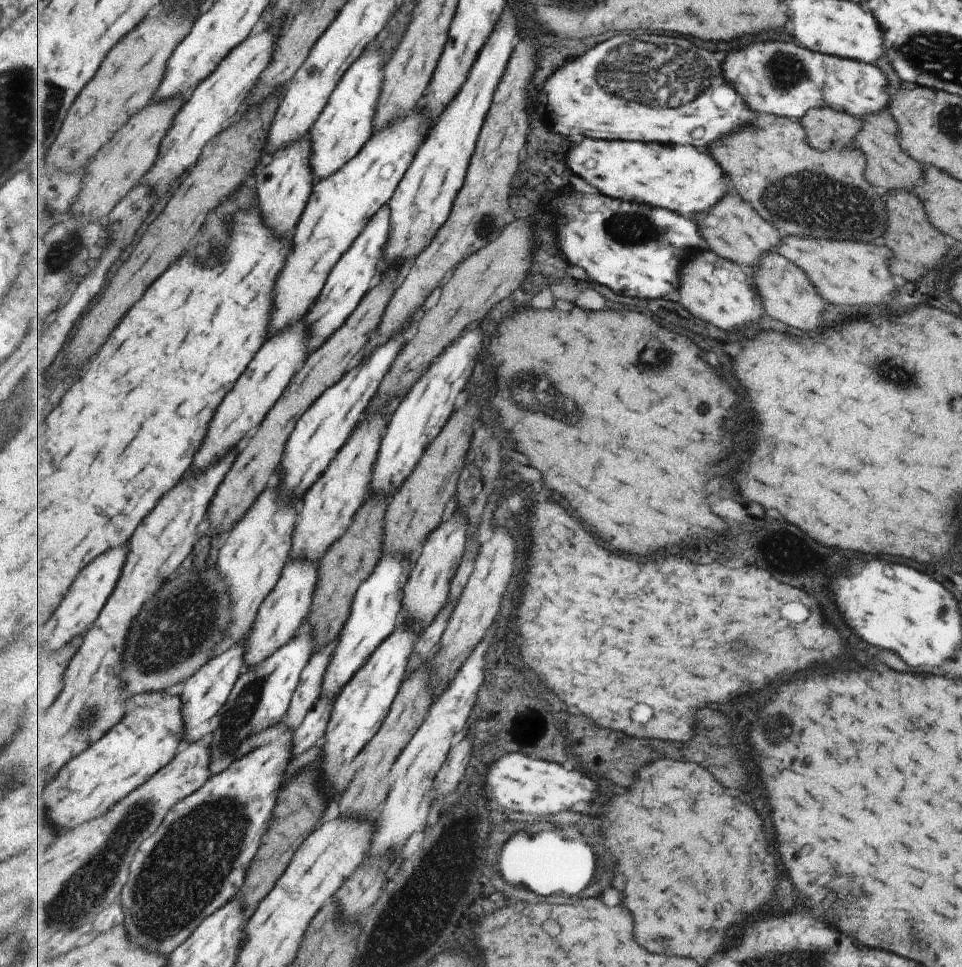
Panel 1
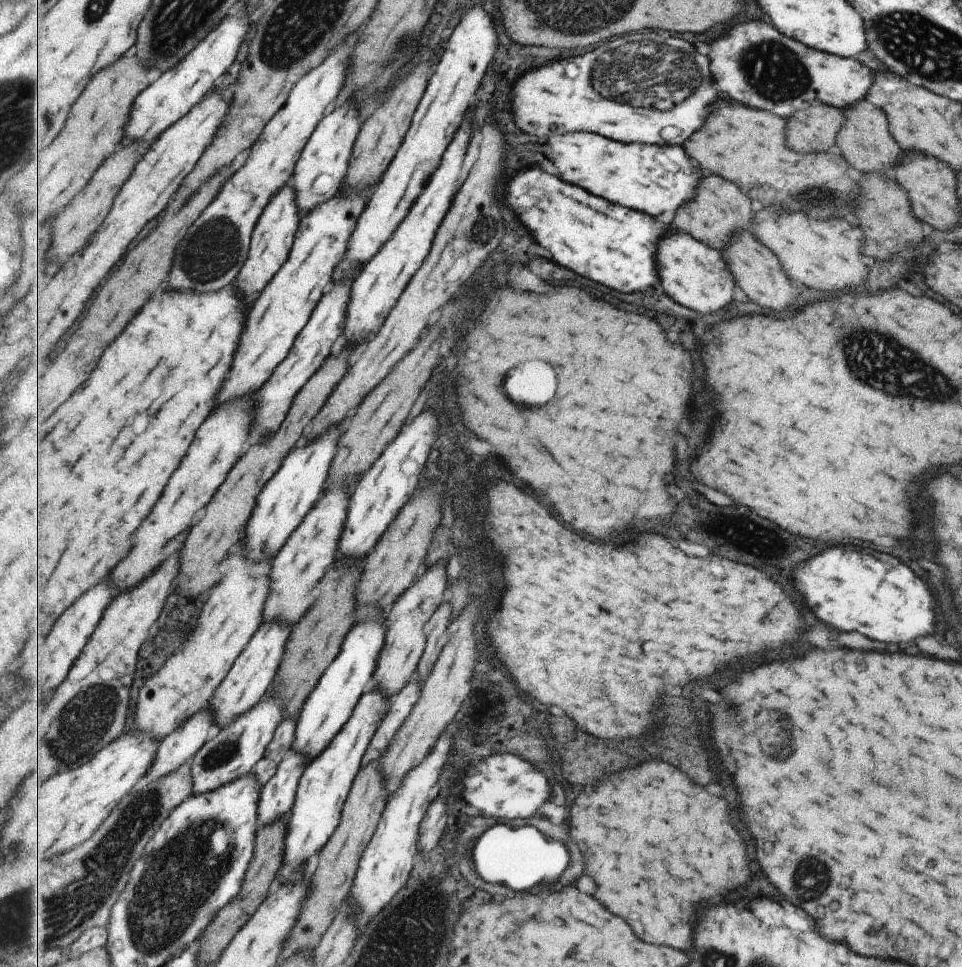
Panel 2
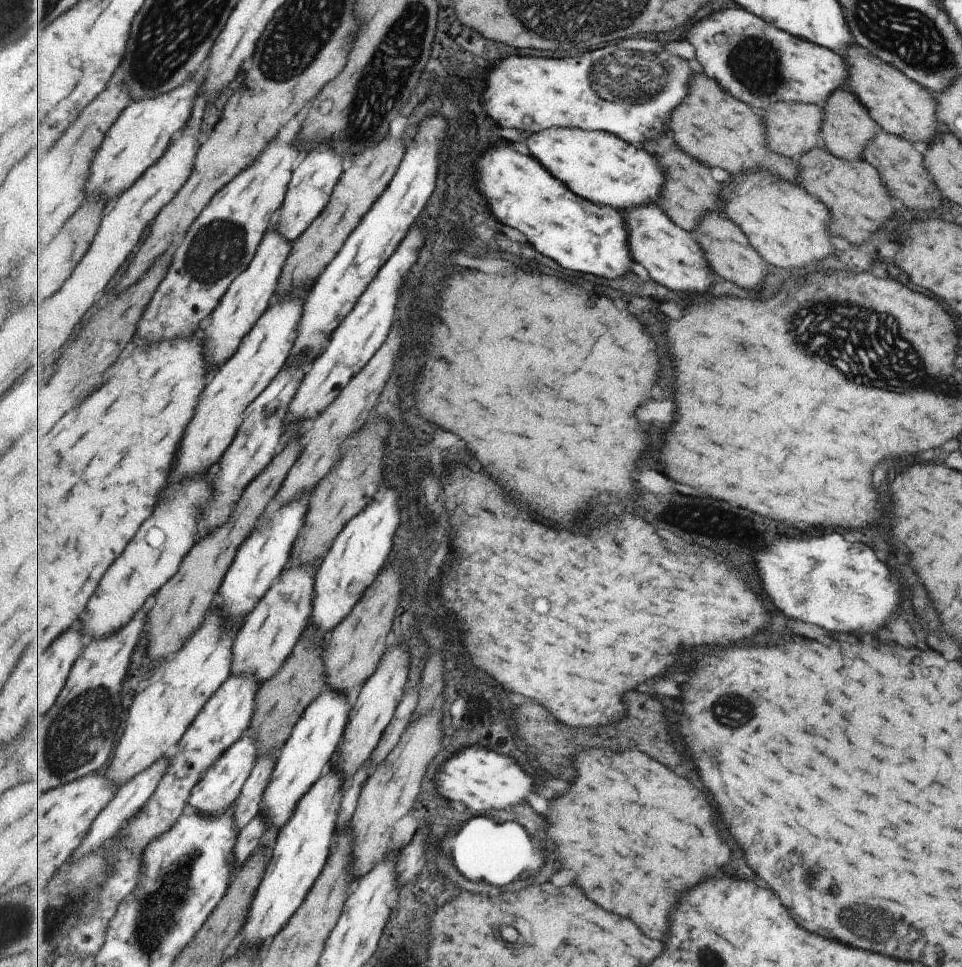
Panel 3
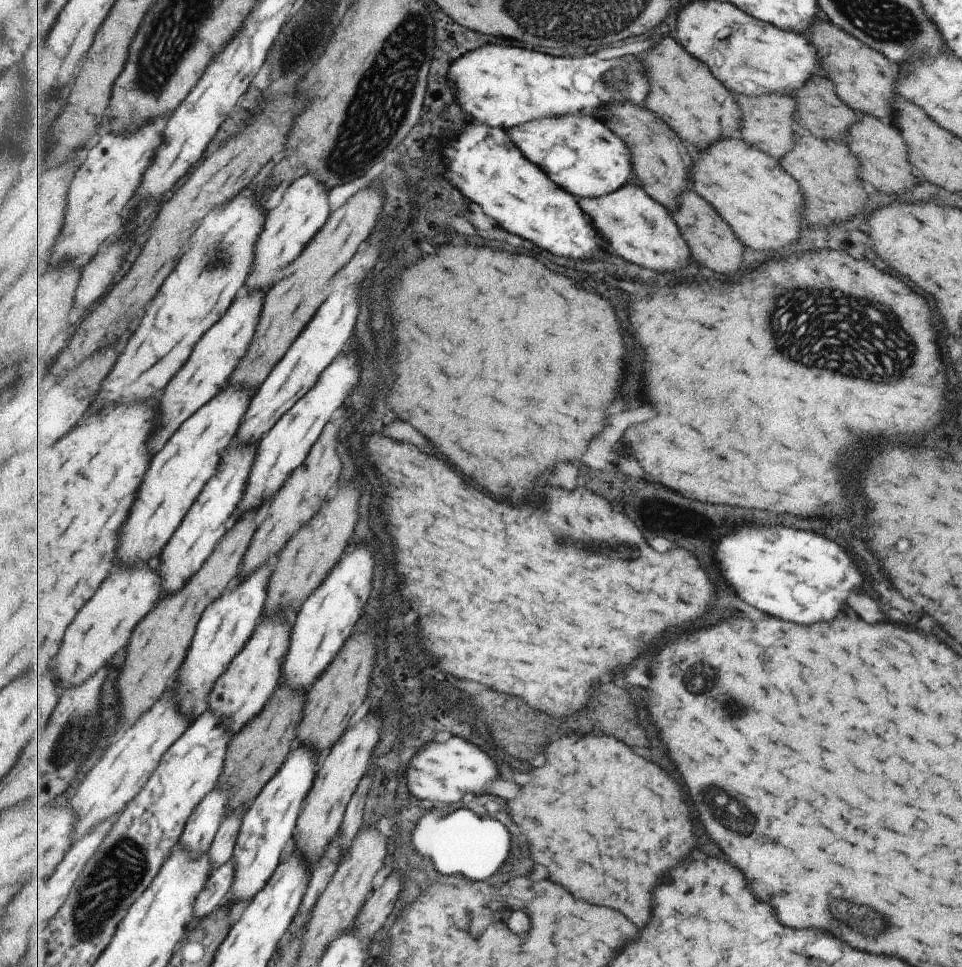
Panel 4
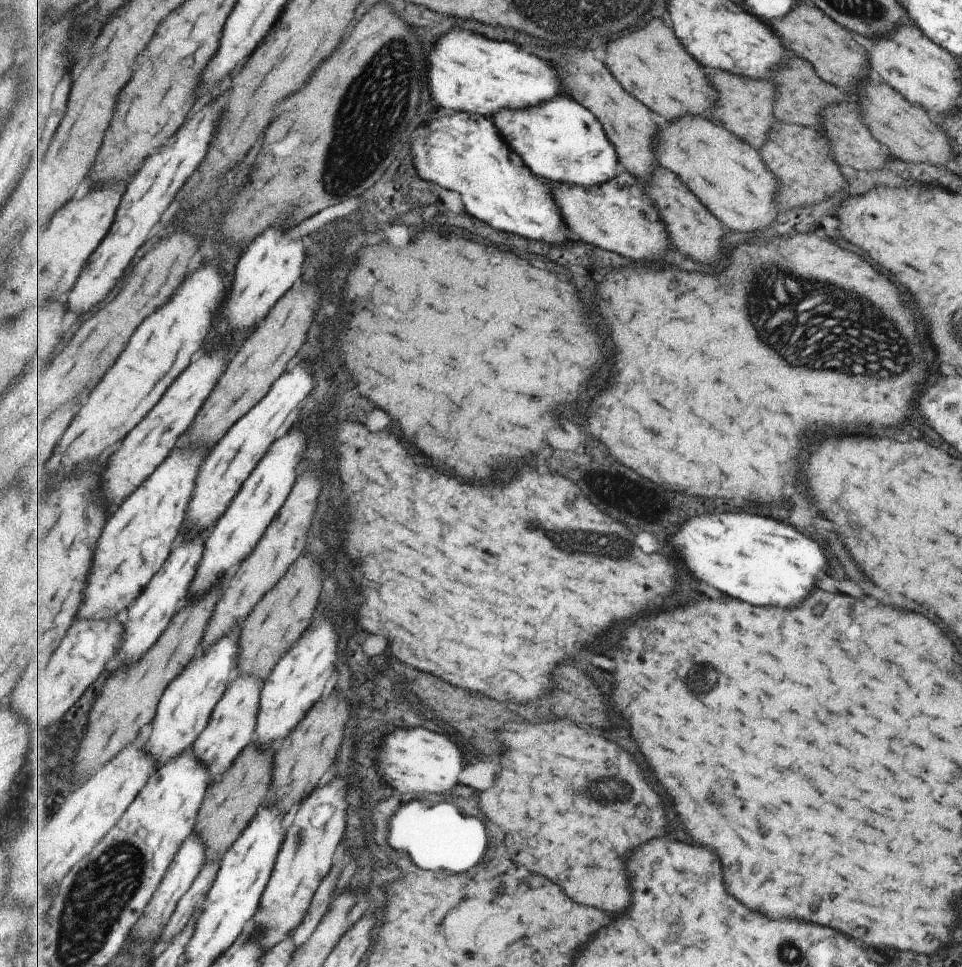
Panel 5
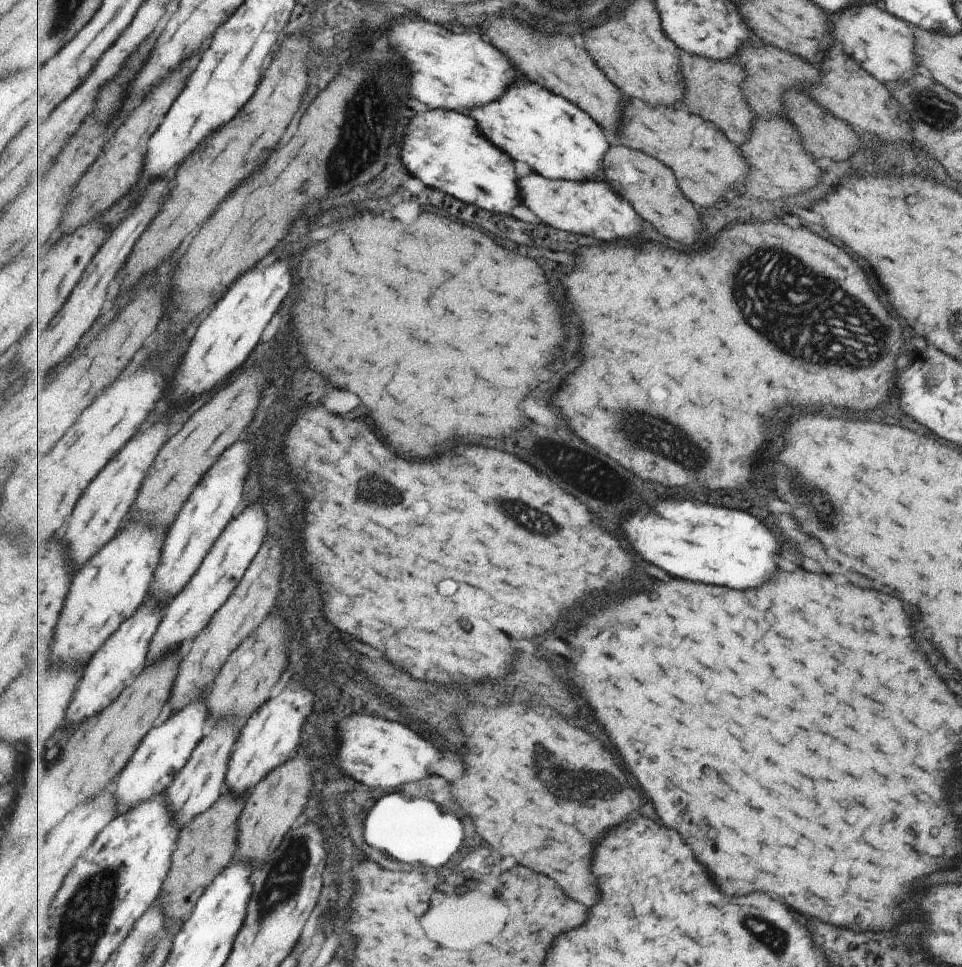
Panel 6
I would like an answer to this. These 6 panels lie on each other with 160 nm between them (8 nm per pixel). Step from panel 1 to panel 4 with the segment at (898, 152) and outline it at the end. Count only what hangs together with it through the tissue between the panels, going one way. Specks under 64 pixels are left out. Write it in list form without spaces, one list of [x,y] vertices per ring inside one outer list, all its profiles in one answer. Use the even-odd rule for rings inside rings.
[[[815,73],[805,86],[801,86],[797,92],[791,96],[795,97],[795,124],[799,131],[811,133],[820,139],[831,139],[840,142],[846,130],[858,122],[861,114],[838,97],[833,86],[833,82],[822,73]]]

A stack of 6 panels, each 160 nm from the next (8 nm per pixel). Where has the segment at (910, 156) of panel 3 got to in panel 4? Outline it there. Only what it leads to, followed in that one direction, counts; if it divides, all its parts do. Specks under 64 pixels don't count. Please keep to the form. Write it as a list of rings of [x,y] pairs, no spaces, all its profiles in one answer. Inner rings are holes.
[[[861,114],[858,122],[855,121],[841,141],[849,147],[849,151],[855,158],[858,158],[858,178],[871,184],[875,190],[885,194],[903,194],[911,186],[917,184],[917,175],[906,157],[906,146],[900,133],[889,121],[879,120],[873,115]]]

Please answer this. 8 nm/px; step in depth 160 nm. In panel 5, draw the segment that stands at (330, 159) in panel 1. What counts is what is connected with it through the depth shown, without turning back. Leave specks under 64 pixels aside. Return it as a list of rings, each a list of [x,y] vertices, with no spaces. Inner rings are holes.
[[[271,225],[262,235],[259,235],[250,245],[245,246],[235,270],[235,280],[231,292],[223,306],[223,316],[231,330],[247,330],[257,322],[267,318],[275,304],[289,292],[289,288],[301,278],[303,264],[307,258],[303,238],[289,240],[285,230]]]

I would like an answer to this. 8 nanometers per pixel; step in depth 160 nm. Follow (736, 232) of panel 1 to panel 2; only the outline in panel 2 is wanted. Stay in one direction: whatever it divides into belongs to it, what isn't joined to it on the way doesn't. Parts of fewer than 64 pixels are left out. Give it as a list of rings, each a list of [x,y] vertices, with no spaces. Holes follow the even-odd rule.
[[[721,176],[703,178],[699,190],[691,201],[686,202],[673,218],[675,228],[685,231],[701,242],[707,243],[718,250],[723,250],[732,236],[739,229],[749,229],[754,217],[757,204],[747,193],[743,194],[735,184],[727,182]]]

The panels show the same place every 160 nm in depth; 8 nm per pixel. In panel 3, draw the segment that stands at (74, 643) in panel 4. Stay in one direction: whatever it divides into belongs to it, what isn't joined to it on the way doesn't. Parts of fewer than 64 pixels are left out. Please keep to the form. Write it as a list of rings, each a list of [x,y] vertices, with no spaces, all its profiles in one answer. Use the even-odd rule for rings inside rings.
[[[207,472],[199,482],[191,482],[191,486],[185,490],[175,490],[175,494],[167,496],[167,502],[163,502],[143,524],[143,530],[139,530],[135,542],[127,546],[127,554],[123,554],[123,558],[111,566],[107,578],[103,578],[99,584],[95,598],[91,598],[85,618],[81,620],[85,648],[91,644],[89,638],[103,640],[119,628],[127,626],[127,622],[131,622],[131,618],[145,606],[145,602],[179,572],[181,562],[197,542],[199,518],[203,514],[201,508],[203,502],[206,505],[206,496],[210,493],[210,478],[211,472]]]

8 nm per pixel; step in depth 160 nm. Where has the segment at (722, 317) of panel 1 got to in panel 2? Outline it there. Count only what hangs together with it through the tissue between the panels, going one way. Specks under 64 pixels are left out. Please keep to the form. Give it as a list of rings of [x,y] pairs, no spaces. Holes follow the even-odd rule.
[[[669,230],[669,234],[661,237],[658,244],[661,284],[675,302],[699,312],[717,312],[733,302],[737,284],[721,250],[679,230]]]

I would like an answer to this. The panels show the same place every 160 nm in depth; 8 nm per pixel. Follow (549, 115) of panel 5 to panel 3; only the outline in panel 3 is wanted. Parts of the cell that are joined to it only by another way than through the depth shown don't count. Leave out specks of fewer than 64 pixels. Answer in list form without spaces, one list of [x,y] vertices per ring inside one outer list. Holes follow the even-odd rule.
[[[551,128],[529,134],[527,148],[531,150],[531,156],[539,158],[539,162],[543,162],[547,170],[551,170],[551,174],[567,182],[567,186],[571,186],[575,194],[591,202],[615,206],[619,210],[649,204],[653,200],[658,202],[663,184],[667,182],[657,158],[653,158],[649,151],[607,132]]]

